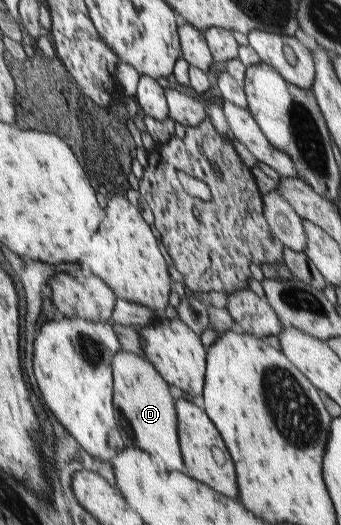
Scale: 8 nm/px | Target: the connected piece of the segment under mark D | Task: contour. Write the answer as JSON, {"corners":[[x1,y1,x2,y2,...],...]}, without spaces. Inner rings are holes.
{"corners":[[122,350,112,357,111,377,113,415,124,447,140,448,152,454,159,462,164,462,166,470,184,472,185,466,181,459,180,440,176,430,174,402,165,379,144,356]]}

